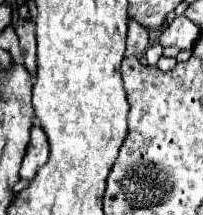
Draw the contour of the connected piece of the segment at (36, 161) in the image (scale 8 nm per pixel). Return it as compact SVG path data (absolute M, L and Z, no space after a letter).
M32 127L32 139L30 139L28 151L26 151L22 167L20 167L20 177L32 181L38 167L42 167L46 161L48 161L46 133L42 131L42 127Z

